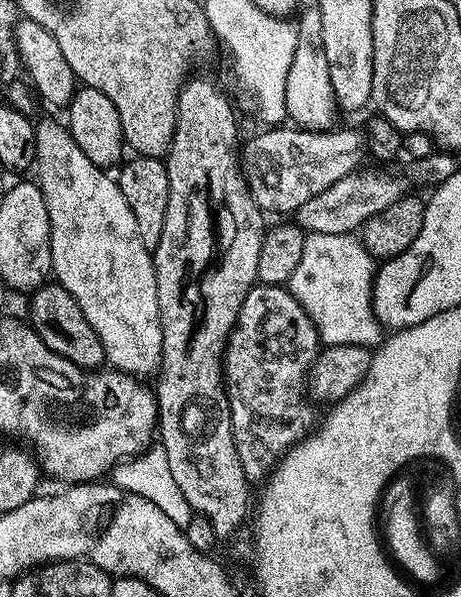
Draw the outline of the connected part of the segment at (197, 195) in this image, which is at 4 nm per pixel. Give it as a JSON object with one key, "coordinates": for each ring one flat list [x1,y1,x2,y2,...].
{"coordinates":[[189,76,178,94,176,104,176,126,172,142,166,154,168,166,168,182,170,183,170,195,166,199,166,223,162,223,162,239,158,239,158,247,152,253,152,262,156,268,156,286,158,287,158,315,162,323,162,355,158,376,155,378,154,392,156,395,156,419,158,422,158,445,166,451,171,474,181,488,182,495,188,501,192,511,201,517,207,518,210,527,216,532,217,538,228,539,245,523,244,516,249,516,250,501,248,505,248,488,250,482,244,468,242,459,238,459,238,447,234,447,234,431,230,423,230,407,228,406,228,392,224,390,224,347,217,345,196,345,195,337,204,337,208,328,212,325,212,333,219,339,227,338,228,332,234,327,236,316,240,310,240,304,246,294,250,292,256,281,258,269,258,251,261,250,262,239,266,228,265,214,256,205,256,200,248,194,248,185,244,181,244,174,240,167,238,156,238,141,236,145,236,113,228,102,228,97,208,77]]}

